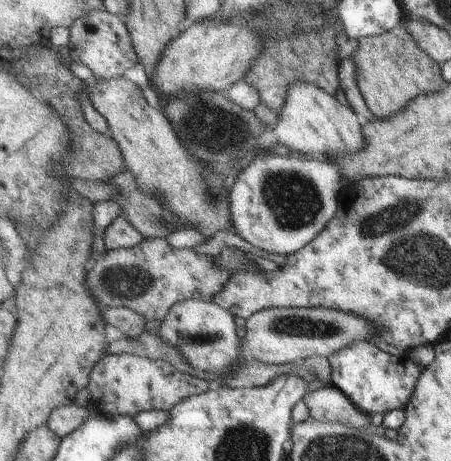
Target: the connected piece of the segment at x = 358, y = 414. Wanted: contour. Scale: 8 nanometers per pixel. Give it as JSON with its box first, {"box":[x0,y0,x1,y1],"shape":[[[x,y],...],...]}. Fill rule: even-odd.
{"box":[302,385,370,428],"shape":[[[334,385],[309,391],[302,399],[309,408],[309,415],[321,421],[337,422],[354,428],[370,428],[369,416]]]}

